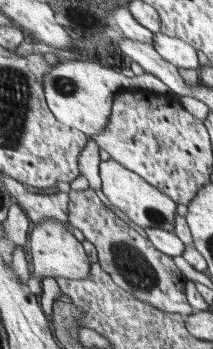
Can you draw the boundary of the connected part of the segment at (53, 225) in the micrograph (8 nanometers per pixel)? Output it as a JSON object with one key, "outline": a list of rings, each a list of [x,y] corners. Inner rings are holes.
{"outline":[[[47,218],[42,222],[32,223],[32,229],[29,233],[29,244],[31,247],[31,256],[33,264],[33,275],[38,279],[43,278],[70,278],[72,280],[80,280],[91,276],[94,267],[89,254],[86,252],[83,242],[76,240],[72,230],[68,229],[63,222],[55,218]]]}

